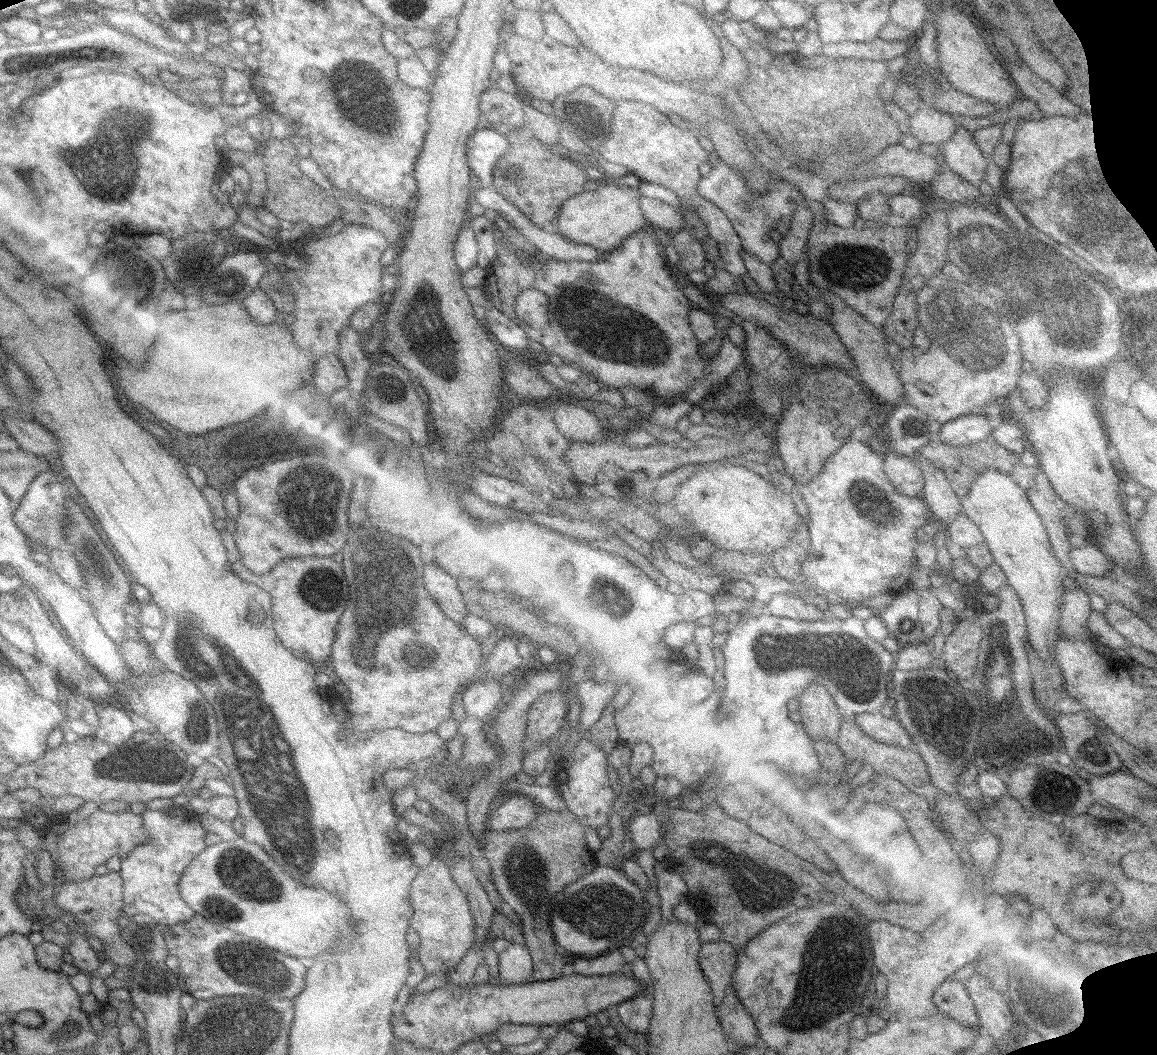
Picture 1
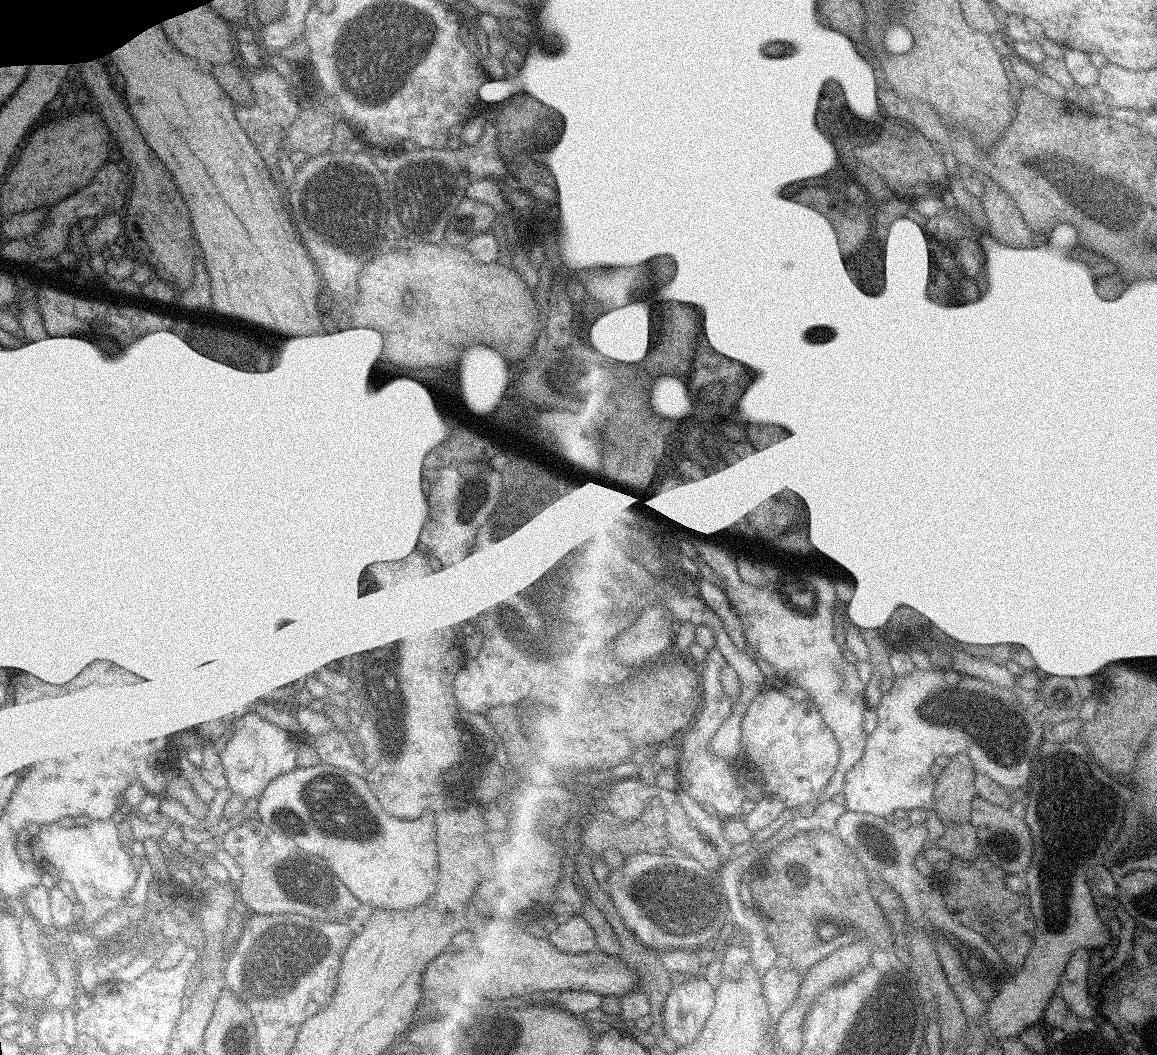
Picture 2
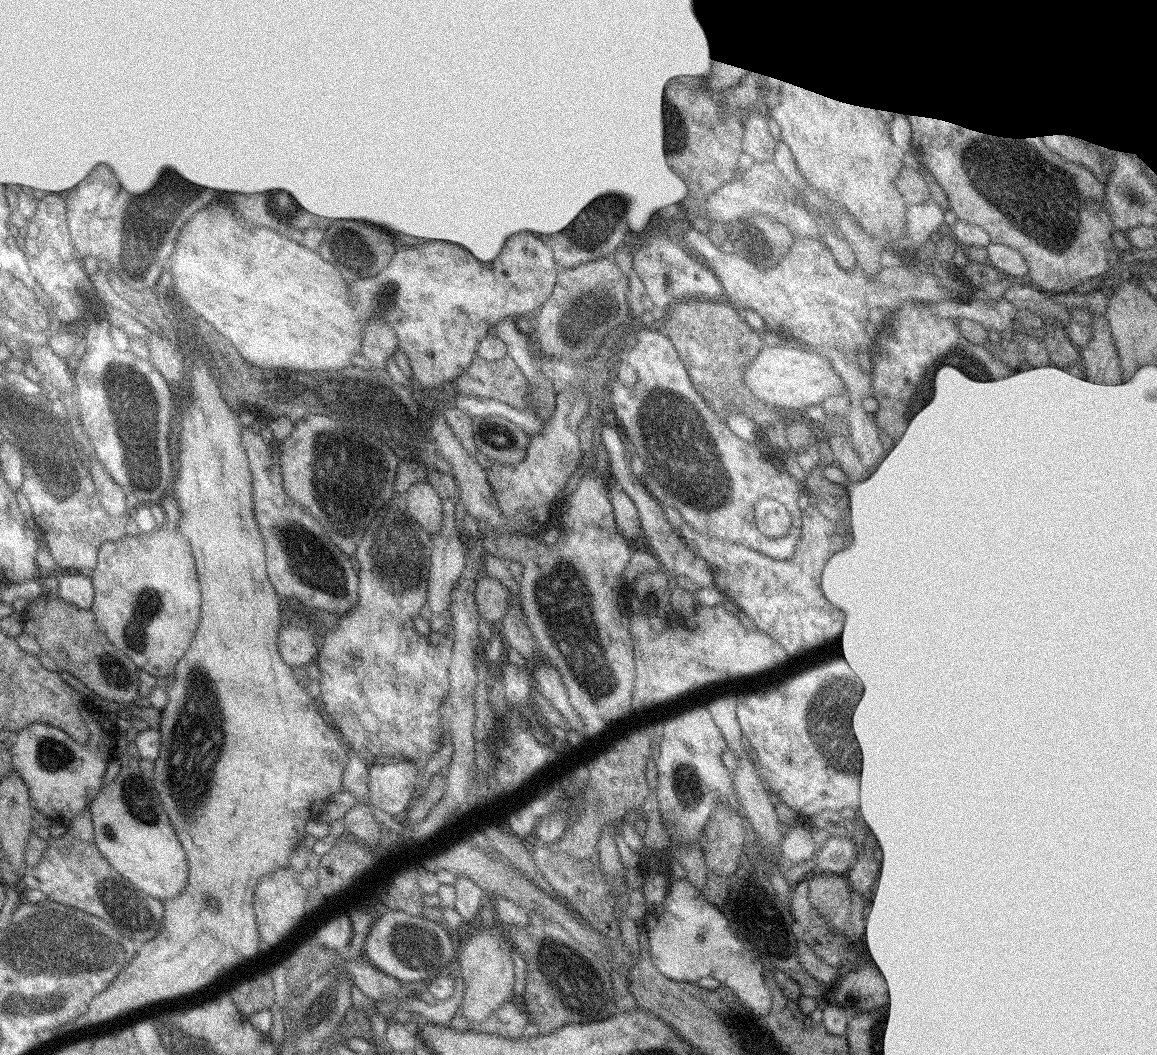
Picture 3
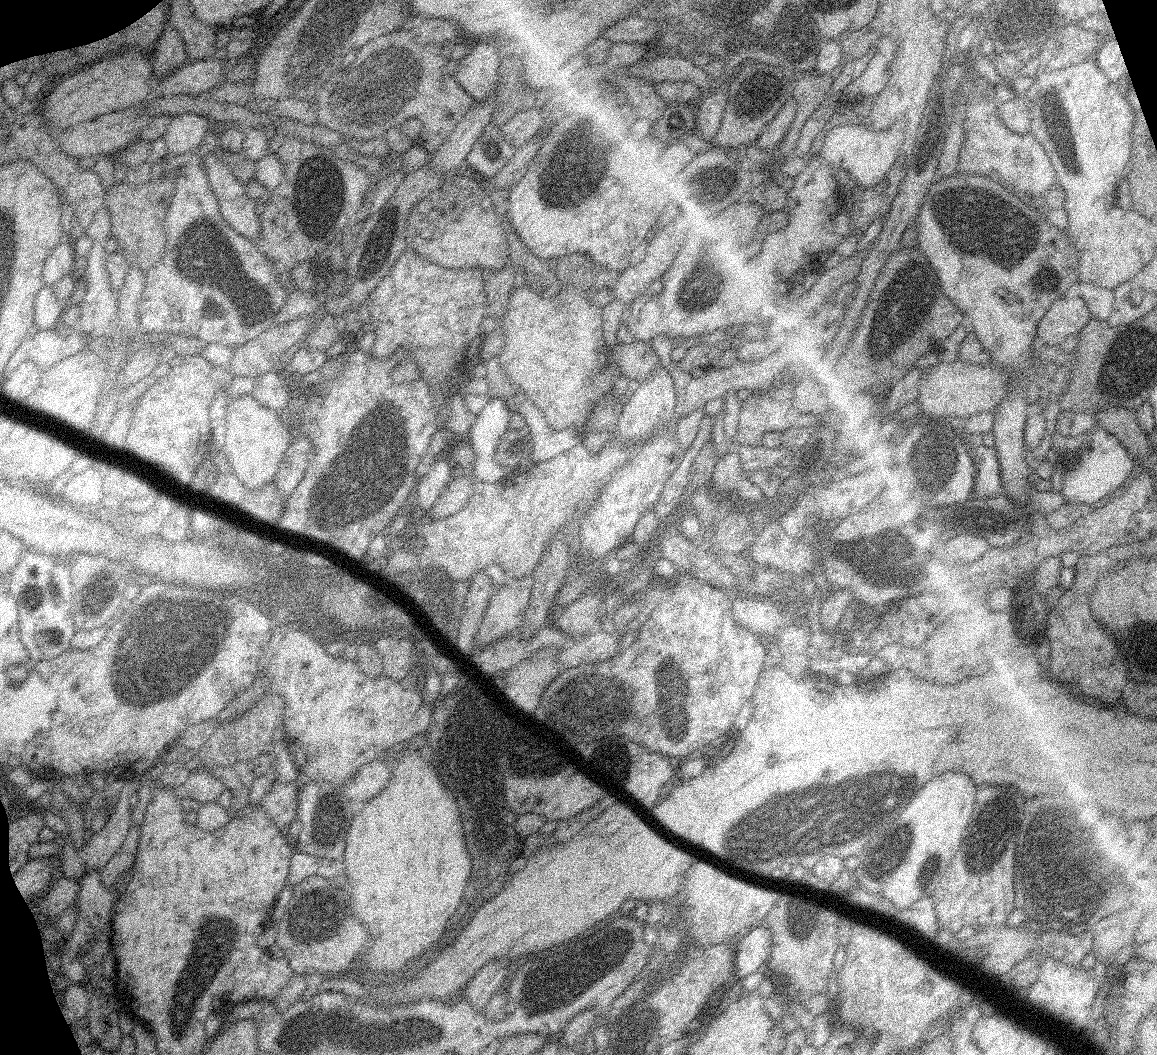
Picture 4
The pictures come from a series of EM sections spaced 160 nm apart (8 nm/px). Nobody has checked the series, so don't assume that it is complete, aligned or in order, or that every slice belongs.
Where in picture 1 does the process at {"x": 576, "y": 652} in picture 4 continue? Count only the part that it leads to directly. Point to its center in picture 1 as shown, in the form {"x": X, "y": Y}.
{"x": 444, "y": 588}

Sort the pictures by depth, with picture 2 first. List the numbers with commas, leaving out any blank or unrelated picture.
2, 1, 4, 3

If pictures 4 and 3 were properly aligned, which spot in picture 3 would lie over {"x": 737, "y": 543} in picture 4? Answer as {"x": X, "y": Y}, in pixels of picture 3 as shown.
{"x": 483, "y": 786}

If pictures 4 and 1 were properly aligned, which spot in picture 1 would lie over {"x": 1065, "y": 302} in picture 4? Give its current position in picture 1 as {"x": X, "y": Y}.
{"x": 758, "y": 1038}

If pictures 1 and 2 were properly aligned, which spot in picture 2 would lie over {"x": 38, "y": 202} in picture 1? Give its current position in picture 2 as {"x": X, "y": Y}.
{"x": 291, "y": 90}

